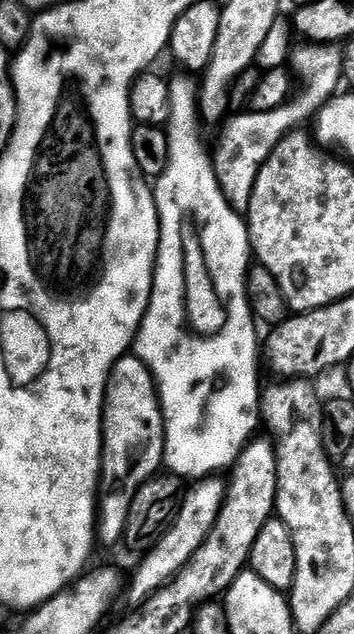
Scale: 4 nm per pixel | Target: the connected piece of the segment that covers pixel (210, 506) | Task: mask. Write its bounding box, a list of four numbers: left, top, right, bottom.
[126,478,225,602]

